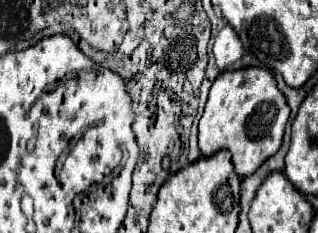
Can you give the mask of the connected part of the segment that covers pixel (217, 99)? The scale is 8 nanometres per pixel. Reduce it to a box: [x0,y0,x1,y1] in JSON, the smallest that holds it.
[198,67,290,177]

